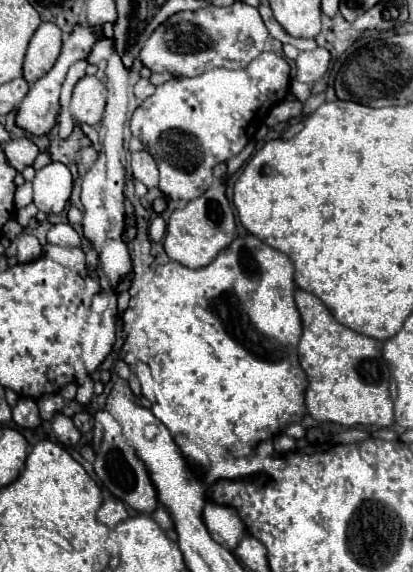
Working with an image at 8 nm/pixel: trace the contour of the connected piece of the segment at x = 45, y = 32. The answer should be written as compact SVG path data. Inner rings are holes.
M42 22L28 44L24 60L24 78L32 84L42 74L46 74L54 66L60 48L62 48L62 30L52 22Z

